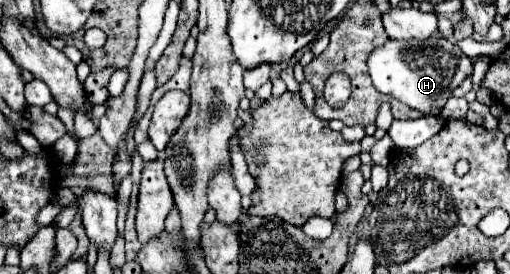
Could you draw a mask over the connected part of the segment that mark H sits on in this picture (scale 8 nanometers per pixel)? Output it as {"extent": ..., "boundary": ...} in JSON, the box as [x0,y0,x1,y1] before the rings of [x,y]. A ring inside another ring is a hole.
{"extent":[369,37,473,115],"boundary":[[[429,37],[425,41],[391,39],[371,53],[369,73],[377,91],[393,95],[395,99],[427,115],[439,115],[445,101],[451,97],[451,91],[473,73],[473,63],[455,43],[441,37]]]}

